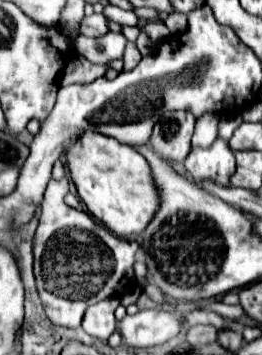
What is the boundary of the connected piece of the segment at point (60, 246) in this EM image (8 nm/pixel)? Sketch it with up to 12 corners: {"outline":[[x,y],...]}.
{"outline":[[51,179],[33,239],[47,317],[85,309],[137,281],[139,245],[63,203]]}

